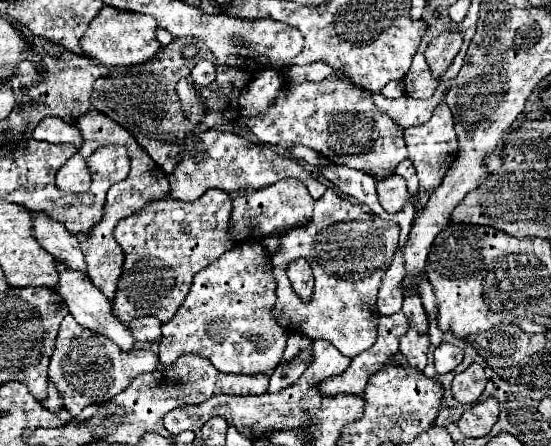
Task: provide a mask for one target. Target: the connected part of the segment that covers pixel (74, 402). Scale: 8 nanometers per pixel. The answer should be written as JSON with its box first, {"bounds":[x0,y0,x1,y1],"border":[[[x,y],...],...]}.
{"bounds":[49,315,159,417],"border":[[[67,315],[61,323],[57,345],[51,355],[49,381],[53,381],[59,393],[63,395],[65,409],[73,417],[77,417],[83,411],[83,407],[101,405],[113,399],[117,393],[127,389],[137,375],[155,371],[157,363],[159,357],[153,351],[145,351],[145,349],[121,351],[111,339],[105,339],[103,335],[81,327],[73,319],[73,315]]]}

